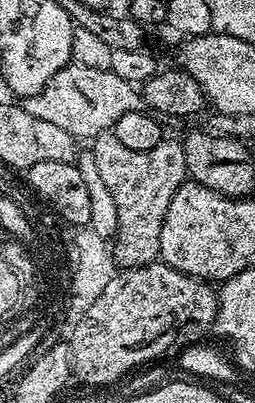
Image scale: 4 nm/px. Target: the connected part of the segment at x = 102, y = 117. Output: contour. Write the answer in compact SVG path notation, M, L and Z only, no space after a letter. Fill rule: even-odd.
M73 61L63 66L57 74L34 96L23 99L22 105L30 116L54 124L60 134L73 134L76 138L91 140L97 134L111 131L112 126L126 112L138 112L142 109L142 94L138 86L129 80L122 80L112 70L90 68Z

